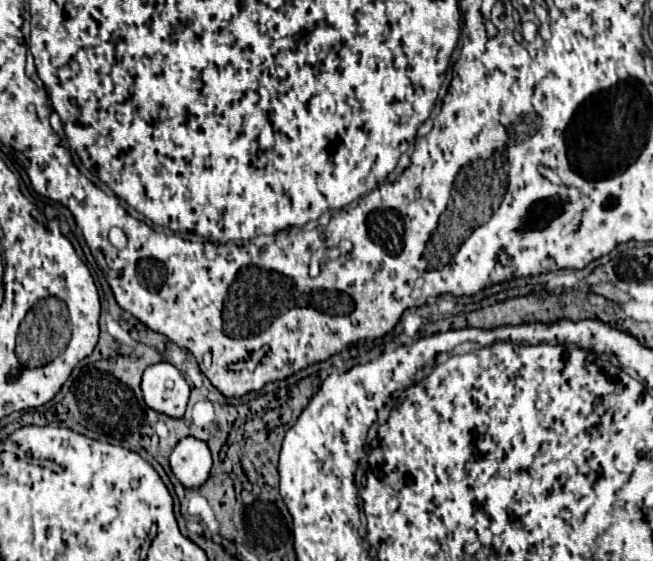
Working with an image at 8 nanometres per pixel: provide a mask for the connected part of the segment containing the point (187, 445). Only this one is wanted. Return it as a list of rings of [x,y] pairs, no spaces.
[[[185,437],[177,443],[171,453],[171,471],[183,487],[199,489],[207,481],[209,469],[211,451],[203,441],[195,437]]]

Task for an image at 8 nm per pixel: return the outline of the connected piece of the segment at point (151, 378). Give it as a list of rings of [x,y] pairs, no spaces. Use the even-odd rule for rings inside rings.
[[[157,363],[145,369],[141,391],[147,407],[153,411],[179,419],[189,401],[189,385],[185,377],[171,363]]]

